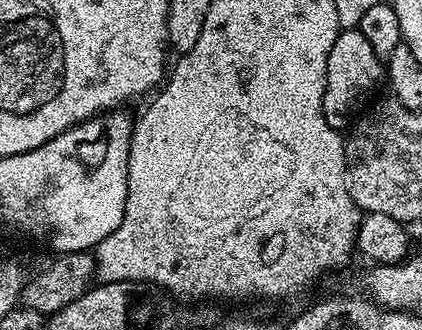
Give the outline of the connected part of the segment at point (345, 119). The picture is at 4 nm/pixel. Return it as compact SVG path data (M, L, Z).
M359 29L341 30L339 37L334 41L334 49L330 49L330 57L326 61L322 97L322 113L326 125L330 125L335 131L343 132L357 118L361 108L373 98L372 90L382 83L385 75L386 67L381 55L374 53L370 41L362 37Z

